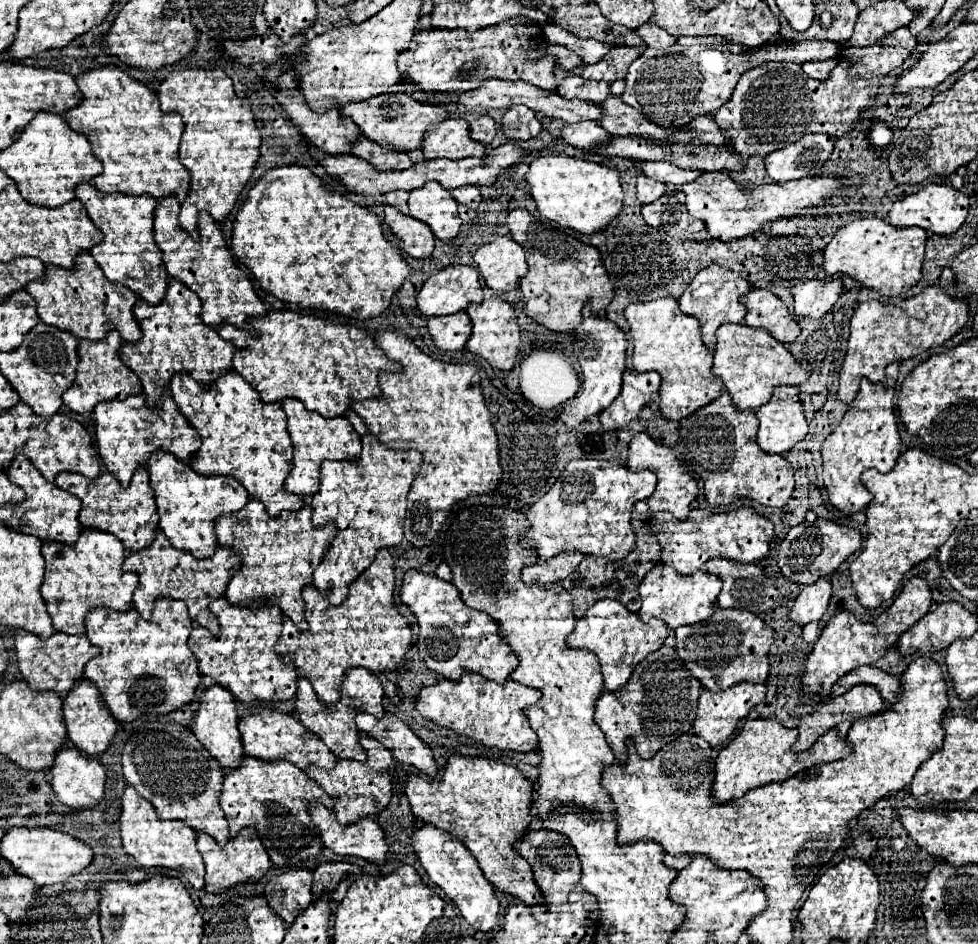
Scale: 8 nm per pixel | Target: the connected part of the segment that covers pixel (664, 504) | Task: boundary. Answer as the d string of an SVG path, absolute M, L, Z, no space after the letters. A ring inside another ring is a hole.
M638 433L632 441L630 441L630 451L628 451L628 461L626 465L630 469L650 469L656 473L658 477L658 485L656 485L656 491L648 497L648 499L642 499L638 501L634 507L638 511L638 515L642 519L650 519L654 517L654 513L658 511L670 511L676 519L684 521L688 519L688 509L690 509L690 503L698 497L698 481L694 477L688 475L688 481L686 481L686 471L682 469L680 461L674 457L672 449L668 449L666 445L658 445L656 441L650 439L648 433Z

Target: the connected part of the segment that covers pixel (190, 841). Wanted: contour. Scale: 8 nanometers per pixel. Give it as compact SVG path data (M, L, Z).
M130 785L122 793L122 813L120 813L120 835L124 851L136 859L142 867L170 867L188 875L188 883L194 889L204 887L204 863L196 849L196 831L184 821L172 819L168 823L156 817L152 803L140 797Z

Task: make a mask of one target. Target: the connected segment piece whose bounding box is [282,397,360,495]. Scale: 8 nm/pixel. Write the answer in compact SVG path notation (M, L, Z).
M284 399L282 409L288 417L288 433L292 437L294 457L292 457L292 471L288 473L284 481L284 489L296 495L314 495L320 485L320 463L324 459L344 461L344 459L356 459L360 455L360 435L354 431L354 427L348 423L346 417L334 417L324 419L318 413L312 413L300 405L296 399Z

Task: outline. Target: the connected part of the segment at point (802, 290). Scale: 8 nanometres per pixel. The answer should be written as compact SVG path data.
M812 279L792 287L794 315L796 317L822 317L826 315L838 297L842 295L842 279Z

